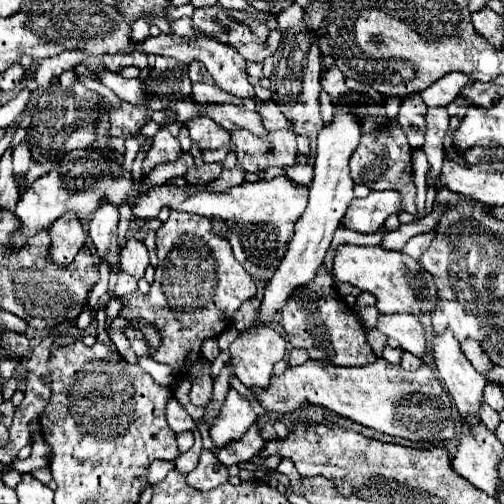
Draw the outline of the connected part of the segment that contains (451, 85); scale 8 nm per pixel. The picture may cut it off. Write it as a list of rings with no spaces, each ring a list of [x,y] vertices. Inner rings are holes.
[[[449,73],[449,75],[441,77],[441,81],[433,83],[425,91],[421,91],[421,97],[427,107],[445,107],[451,101],[455,101],[455,97],[469,83],[471,83],[471,79],[465,77],[463,73]]]

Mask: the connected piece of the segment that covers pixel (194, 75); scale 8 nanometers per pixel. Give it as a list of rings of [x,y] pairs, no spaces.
[[[193,61],[193,65],[189,65],[189,79],[193,83],[207,83],[207,85],[215,85],[215,81],[209,77],[209,73],[205,73],[203,65],[197,65],[197,61]]]

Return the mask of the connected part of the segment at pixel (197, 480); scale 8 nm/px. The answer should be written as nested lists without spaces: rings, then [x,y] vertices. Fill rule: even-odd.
[[[207,449],[201,451],[199,465],[187,475],[189,485],[193,485],[193,487],[199,489],[199,491],[215,489],[215,487],[219,487],[221,483],[227,483],[227,479],[229,479],[227,467],[221,465],[221,463],[217,461],[217,457],[213,455],[213,451],[207,451]]]

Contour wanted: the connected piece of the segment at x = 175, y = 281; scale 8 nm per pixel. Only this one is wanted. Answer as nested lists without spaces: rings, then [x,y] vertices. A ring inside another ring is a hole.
[[[171,211],[169,219],[157,229],[157,253],[159,265],[151,293],[131,293],[119,297],[123,303],[119,317],[129,321],[129,325],[123,327],[123,333],[137,357],[149,355],[153,361],[165,363],[173,369],[173,373],[189,379],[191,405],[205,407],[205,403],[211,399],[213,379],[211,361],[201,355],[201,345],[205,339],[217,337],[225,327],[229,327],[229,321],[233,319],[239,305],[257,293],[255,281],[233,257],[231,245],[207,229],[205,217],[197,217],[193,213]],[[133,321],[153,325],[161,333],[161,345],[151,349],[141,331],[131,325]],[[195,367],[203,369],[201,377],[191,375]]]

